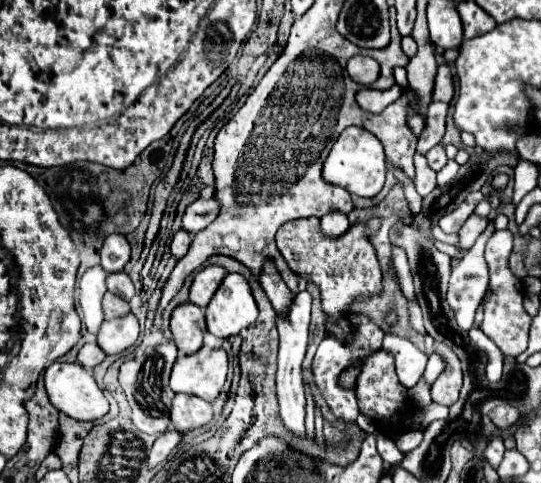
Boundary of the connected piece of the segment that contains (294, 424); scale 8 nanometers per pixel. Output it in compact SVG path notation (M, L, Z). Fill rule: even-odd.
M309 292L297 294L293 306L285 314L277 314L276 326L281 338L279 344L279 368L277 368L277 398L279 398L279 412L285 426L291 432L305 434L305 394L303 394L303 376L301 376L301 362L307 350L307 330L309 330L309 314L311 314L312 297Z

